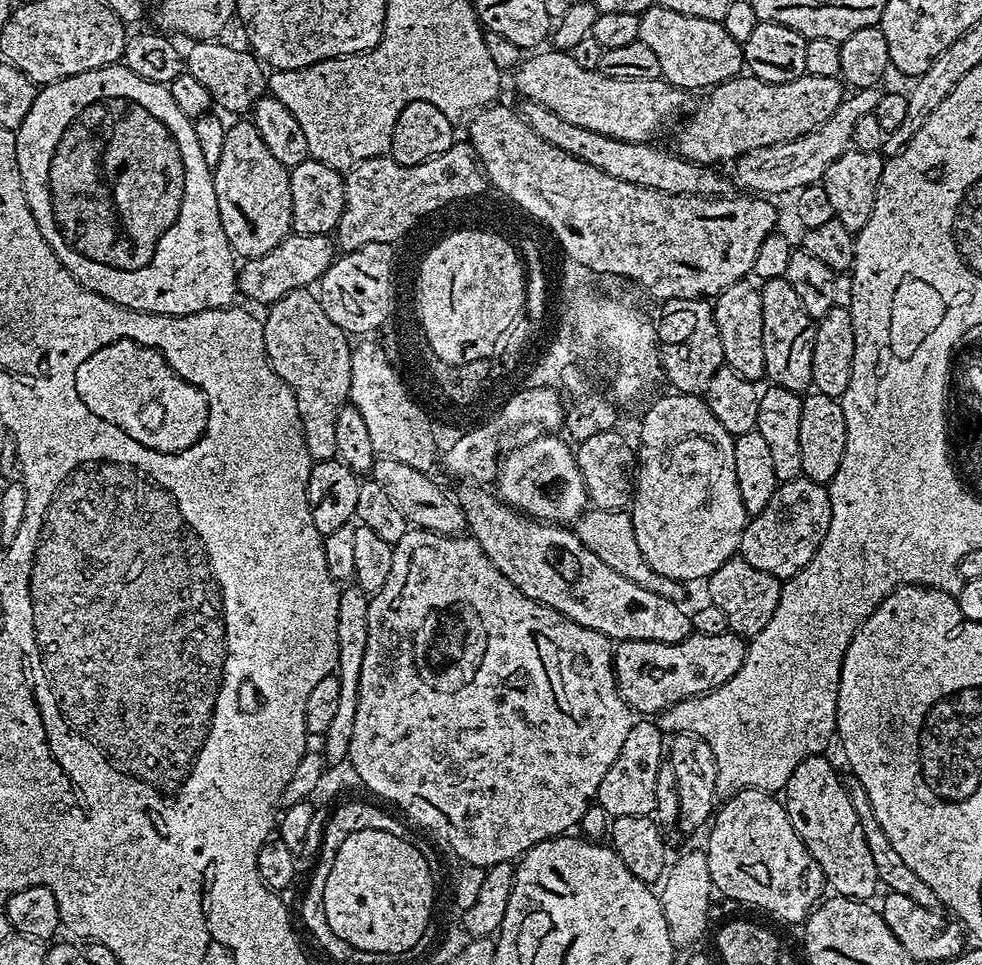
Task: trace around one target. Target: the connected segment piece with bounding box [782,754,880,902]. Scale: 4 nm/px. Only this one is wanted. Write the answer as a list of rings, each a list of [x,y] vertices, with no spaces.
[[[824,754],[805,756],[792,769],[790,778],[784,782],[782,803],[790,818],[790,826],[802,838],[806,850],[822,866],[827,887],[835,895],[847,896],[850,900],[871,901],[876,888],[880,884],[878,870],[874,867],[874,858],[870,855],[870,846],[866,846],[866,834],[862,834],[862,826],[858,814],[854,814],[854,806],[850,806],[850,798],[846,798],[846,790],[840,781],[841,773],[827,760]]]

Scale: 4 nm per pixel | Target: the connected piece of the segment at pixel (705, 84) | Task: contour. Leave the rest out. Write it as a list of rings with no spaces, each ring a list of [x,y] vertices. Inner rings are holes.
[[[659,6],[639,13],[639,43],[654,54],[660,67],[660,76],[673,88],[704,88],[711,90],[716,85],[741,75],[742,44],[726,34],[721,21],[706,18],[690,18],[690,14],[674,14]]]

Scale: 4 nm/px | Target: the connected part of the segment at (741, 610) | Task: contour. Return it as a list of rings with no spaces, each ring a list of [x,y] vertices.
[[[733,558],[727,560],[714,574],[706,578],[708,596],[712,604],[724,615],[724,620],[729,629],[741,638],[759,636],[763,628],[768,627],[770,618],[775,614],[778,598],[782,587],[777,577],[766,574],[762,570],[754,570],[750,562]]]

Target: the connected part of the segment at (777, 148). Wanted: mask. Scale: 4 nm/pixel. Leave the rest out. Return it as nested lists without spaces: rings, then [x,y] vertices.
[[[858,88],[851,94],[845,95],[840,105],[814,130],[802,134],[793,140],[781,144],[772,144],[768,148],[750,150],[746,154],[736,157],[731,161],[732,176],[730,180],[737,189],[747,190],[752,194],[772,194],[768,192],[789,192],[815,184],[823,177],[830,162],[839,158],[843,152],[849,151],[854,122],[867,112],[876,111],[876,88]]]

